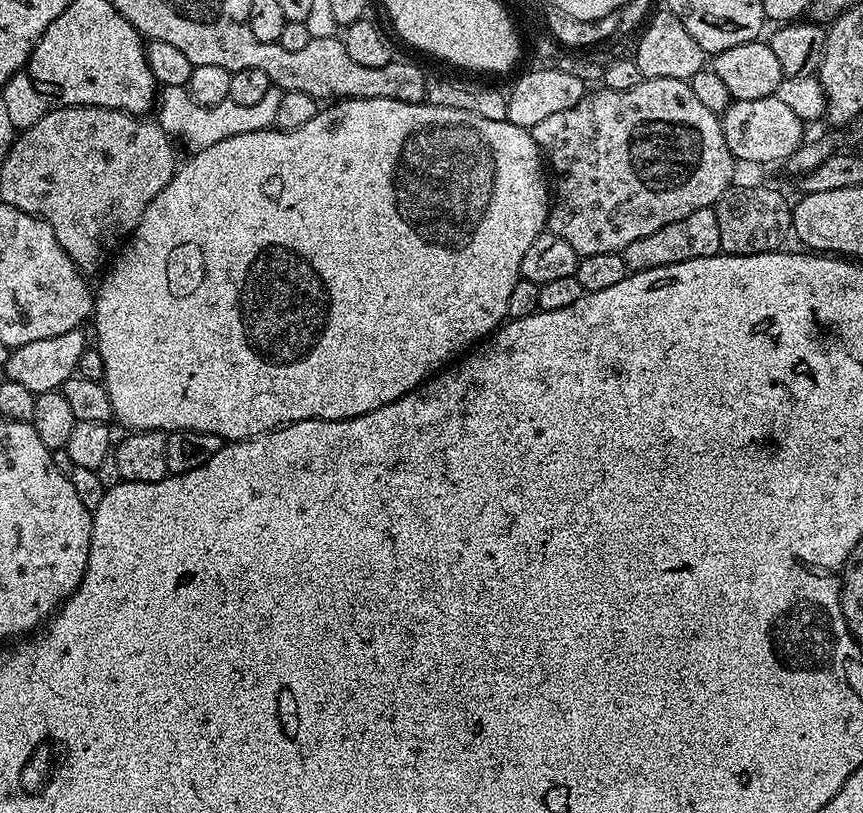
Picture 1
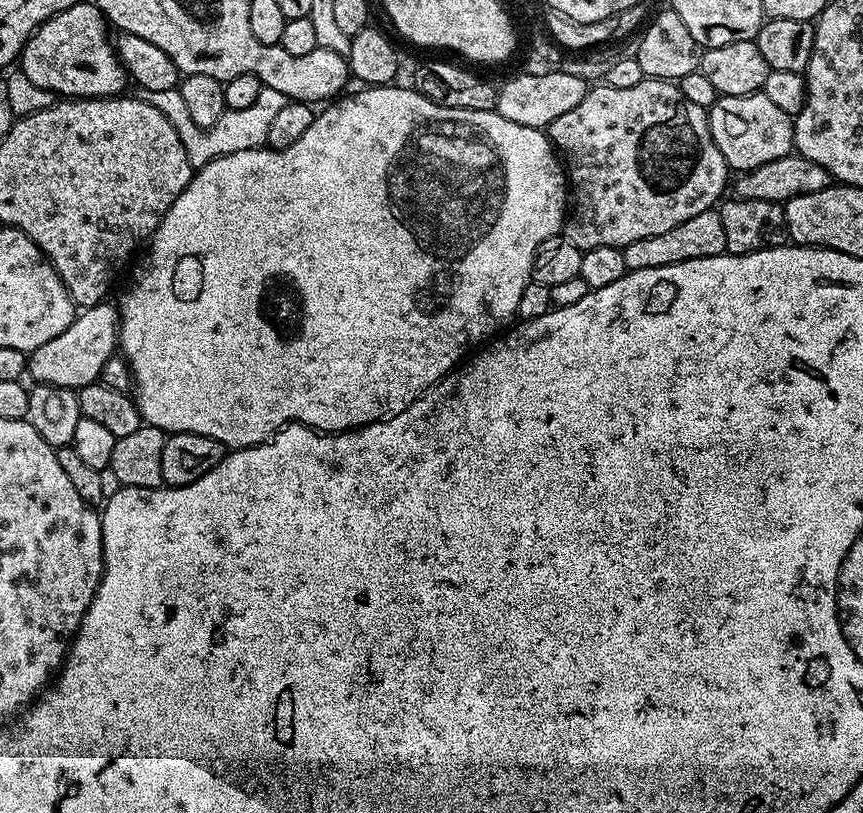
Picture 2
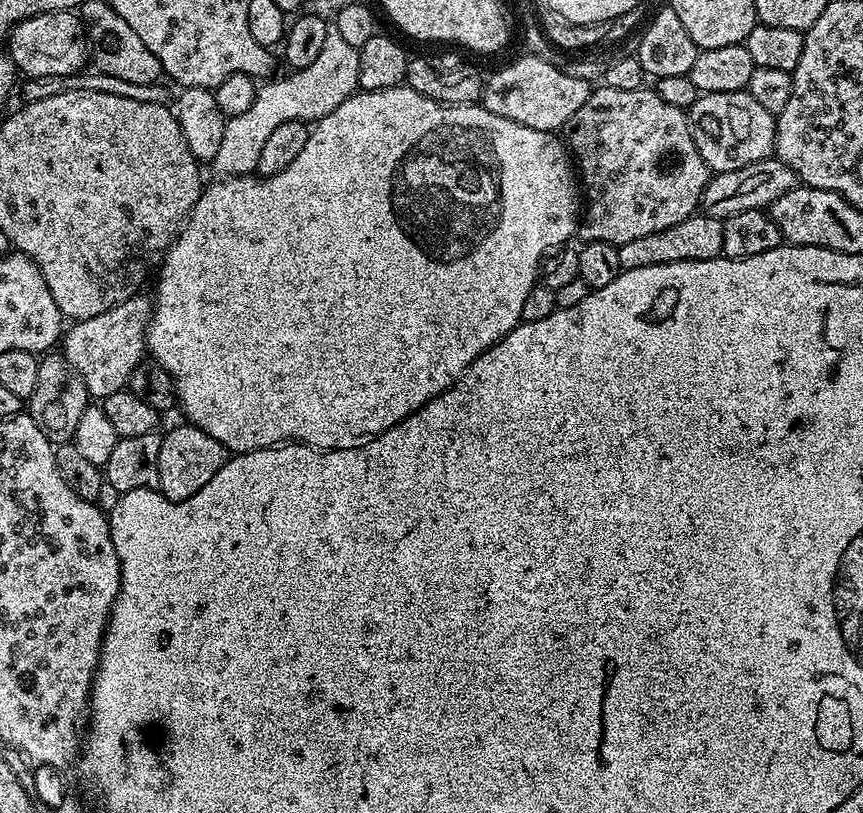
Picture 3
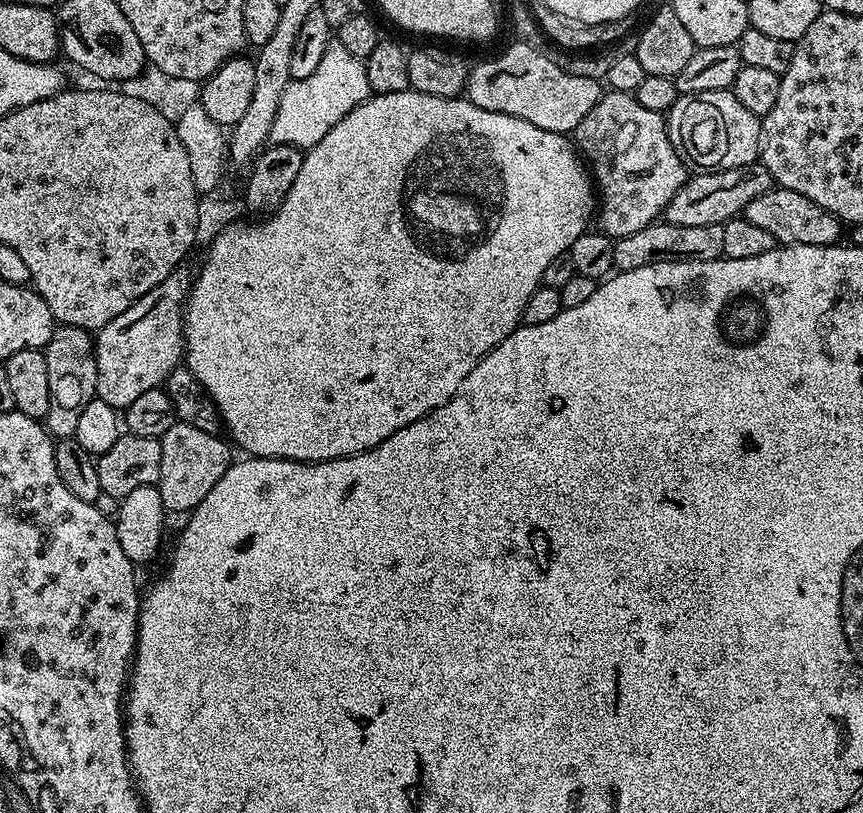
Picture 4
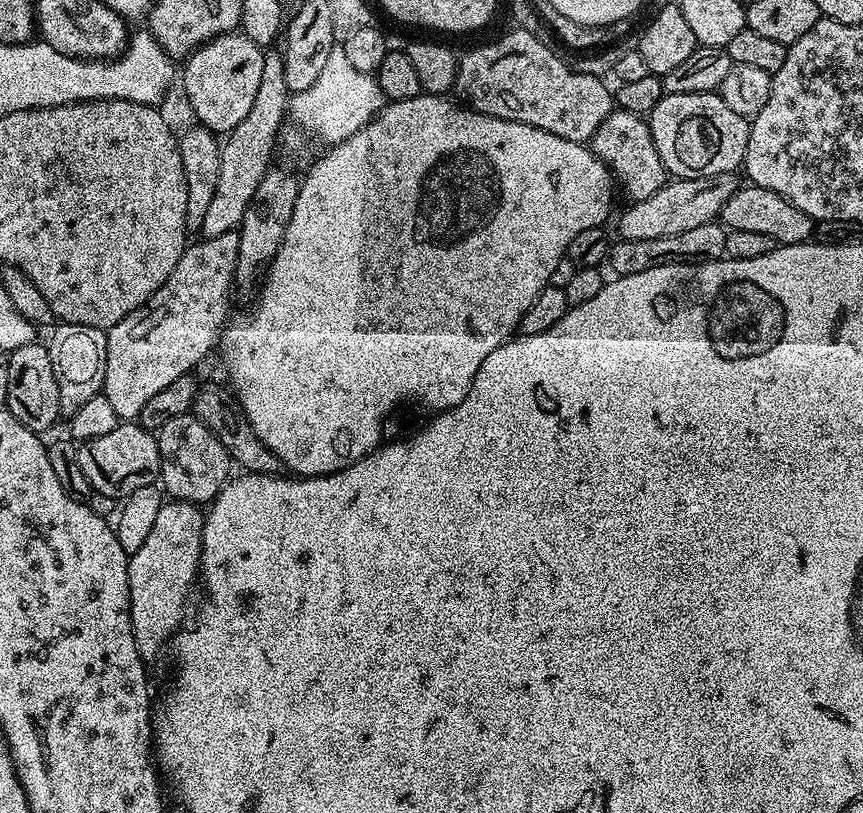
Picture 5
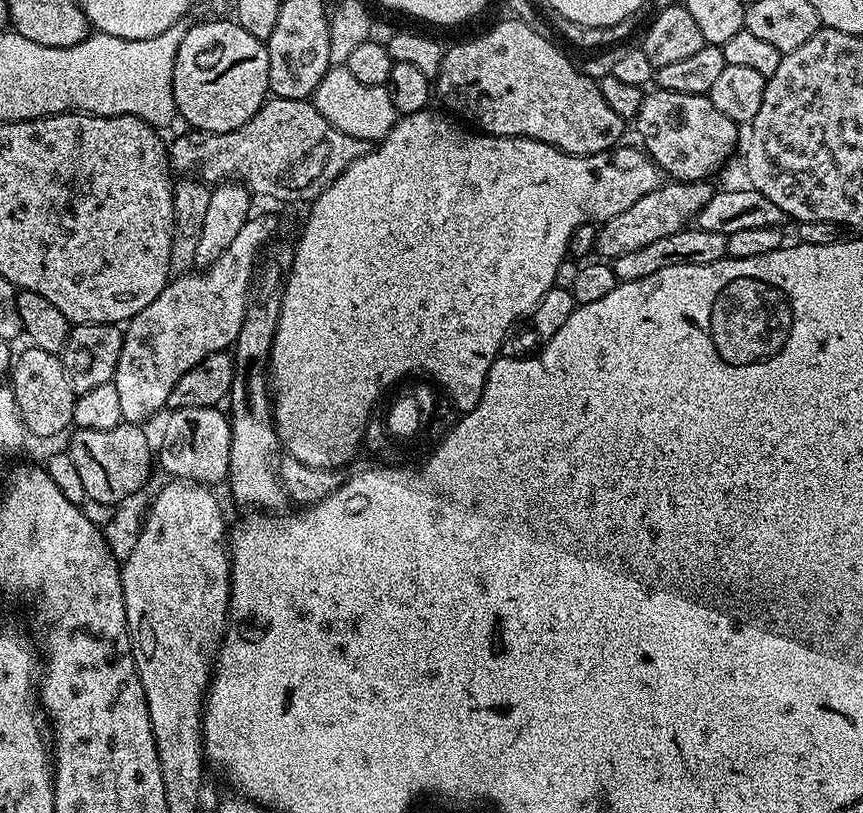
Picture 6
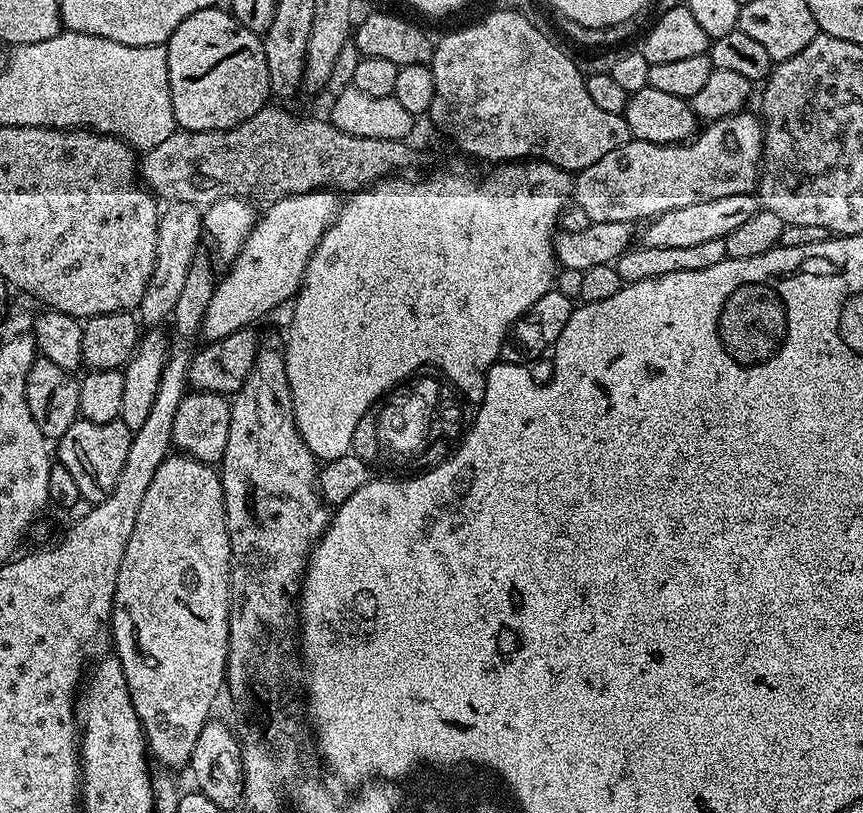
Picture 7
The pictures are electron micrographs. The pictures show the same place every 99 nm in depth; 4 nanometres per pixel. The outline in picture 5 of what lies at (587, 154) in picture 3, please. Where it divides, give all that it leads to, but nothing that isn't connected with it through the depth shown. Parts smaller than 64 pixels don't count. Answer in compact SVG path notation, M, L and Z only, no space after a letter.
M612 111L606 122L602 122L602 126L598 126L592 135L590 147L593 154L611 170L619 187L620 184L624 187L629 201L650 198L650 194L654 194L666 183L664 163L662 158L658 158L658 150L654 146L654 138L645 117L633 112Z

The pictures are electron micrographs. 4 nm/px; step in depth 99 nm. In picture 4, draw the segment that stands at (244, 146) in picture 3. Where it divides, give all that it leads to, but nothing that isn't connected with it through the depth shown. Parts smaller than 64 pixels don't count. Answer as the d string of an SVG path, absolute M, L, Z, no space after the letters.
M339 42L328 44L314 74L301 80L292 79L286 86L282 102L278 102L278 114L274 114L274 126L270 126L268 144L289 144L301 150L314 147L354 110L354 106L367 100L371 92L364 61L350 54Z

